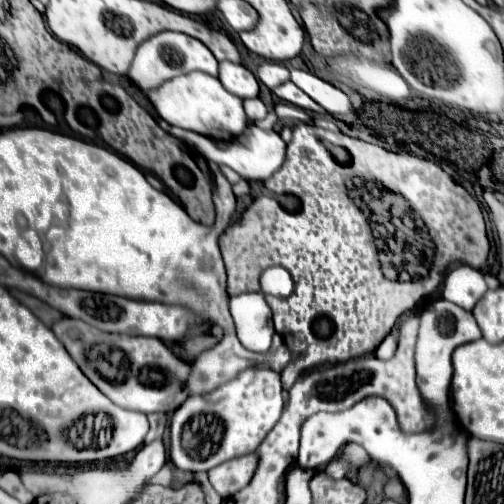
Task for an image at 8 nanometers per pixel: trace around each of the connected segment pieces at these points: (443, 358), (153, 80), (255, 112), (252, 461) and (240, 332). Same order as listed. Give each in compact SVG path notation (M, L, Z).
M438 299L438 301L424 307L420 333L418 333L418 343L416 343L416 373L418 373L416 383L418 383L420 393L424 395L424 399L430 401L432 405L436 405L438 417L442 417L444 401L442 401L442 395L436 395L436 387L442 385L446 389L446 385L448 385L448 389L450 389L450 379L452 379L450 357L452 357L452 351L458 345L476 341L480 337L482 335L480 335L480 329L476 325L474 315L460 309L458 305L452 305L450 301L444 301L444 299Z
M162 31L158 35L152 35L150 39L146 39L138 51L136 51L136 57L130 65L130 71L128 71L128 77L144 91L148 93L150 89L154 89L156 85L160 85L162 81L168 81L176 75L184 75L188 71L204 71L212 77L218 79L219 63L216 61L216 57L212 55L212 51L208 47L202 45L202 41L190 37L190 35L184 35L184 33L176 33L176 31Z
M254 97L254 99L246 99L246 101L244 101L244 109L246 109L246 115L248 115L248 119L250 119L250 121L264 119L264 117L266 117L266 113L268 113L266 105L264 105L258 97Z
M250 453L246 457L236 457L232 461L226 461L214 469L208 471L208 479L216 493L224 499L232 497L236 491L240 491L244 485L248 485L248 479L252 479L256 469L258 457L256 453Z
M242 293L230 297L230 313L236 323L236 335L248 351L264 353L270 349L274 325L270 307L262 293Z

